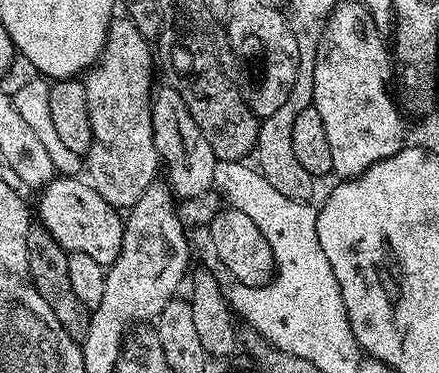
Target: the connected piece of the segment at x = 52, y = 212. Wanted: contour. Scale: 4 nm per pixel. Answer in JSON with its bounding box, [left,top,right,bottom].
[36,177,124,269]

